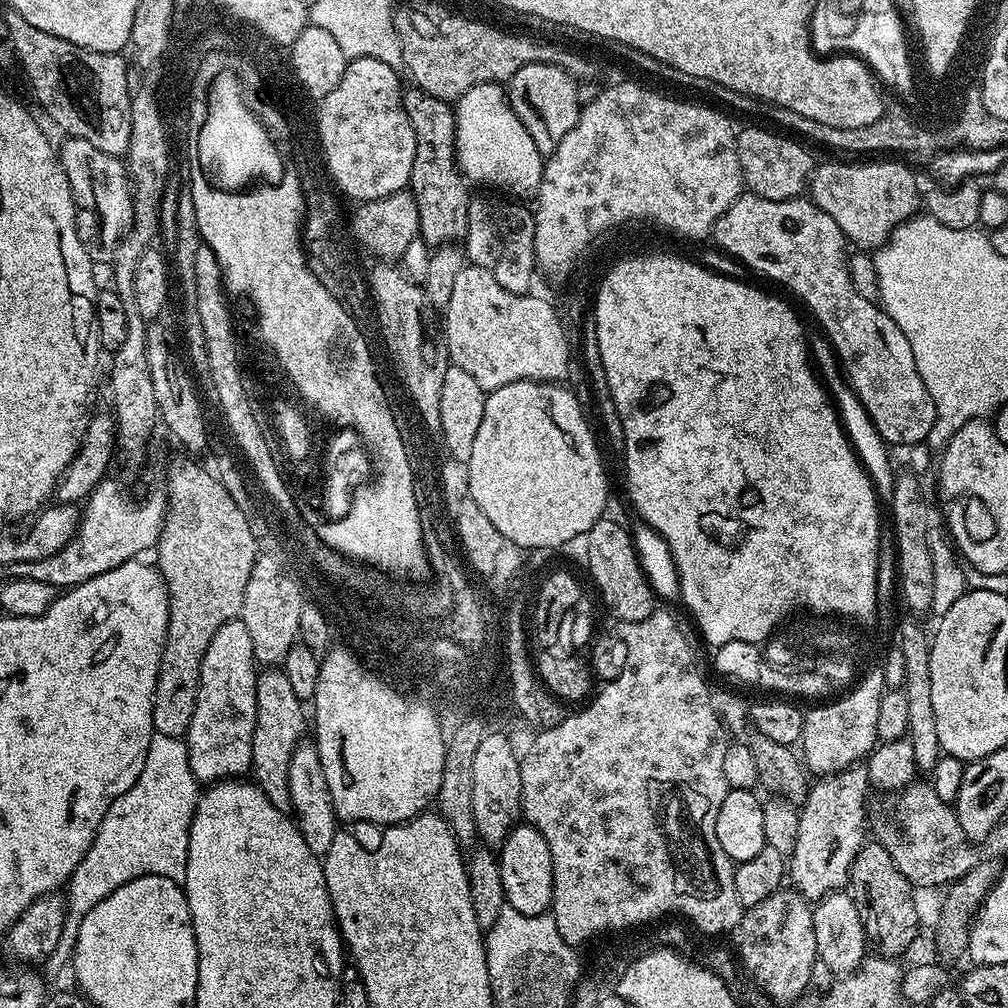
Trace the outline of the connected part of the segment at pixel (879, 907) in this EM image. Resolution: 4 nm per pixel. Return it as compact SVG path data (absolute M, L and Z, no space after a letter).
M866 842L858 850L852 863L850 892L853 897L868 896L868 908L863 909L864 934L877 953L889 958L900 955L916 940L916 927L920 924L920 912L912 897L914 885L894 866L890 854L878 842Z

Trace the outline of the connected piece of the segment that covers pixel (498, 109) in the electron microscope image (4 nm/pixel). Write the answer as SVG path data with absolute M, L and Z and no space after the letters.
M476 84L455 101L456 162L465 180L501 188L512 198L535 197L544 173L545 157L541 156L534 138L518 122L508 101L504 84Z

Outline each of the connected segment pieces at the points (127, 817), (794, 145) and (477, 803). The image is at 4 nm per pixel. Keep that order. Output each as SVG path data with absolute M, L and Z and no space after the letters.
M153 735L150 750L146 754L146 766L142 766L142 774L138 782L134 782L134 786L130 786L130 790L126 790L126 794L117 798L110 806L110 810L106 810L90 850L86 850L82 862L67 882L67 916L62 926L61 938L42 964L42 976L49 985L58 983L60 975L66 972L72 959L72 952L76 949L76 939L82 918L87 912L94 910L94 906L98 906L102 898L114 894L118 886L126 886L126 882L134 882L134 878L161 876L177 882L182 882L186 878L188 835L192 825L192 816L196 812L197 799L198 781L192 777L187 743L178 736Z
M756 126L739 129L736 132L739 166L743 170L745 187L756 196L769 198L770 201L791 200L799 197L807 187L814 159L803 143L789 135L777 133Z
M492 730L476 752L474 773L474 826L476 835L485 845L499 846L512 833L522 816L521 757L498 730Z

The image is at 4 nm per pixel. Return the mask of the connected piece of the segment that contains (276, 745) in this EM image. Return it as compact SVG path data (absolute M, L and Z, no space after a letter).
M272 666L261 671L256 678L256 725L254 726L254 742L252 743L251 775L254 783L278 806L278 810L288 812L290 798L290 758L296 745L301 743L306 724L306 708L294 694L286 674L279 667Z

